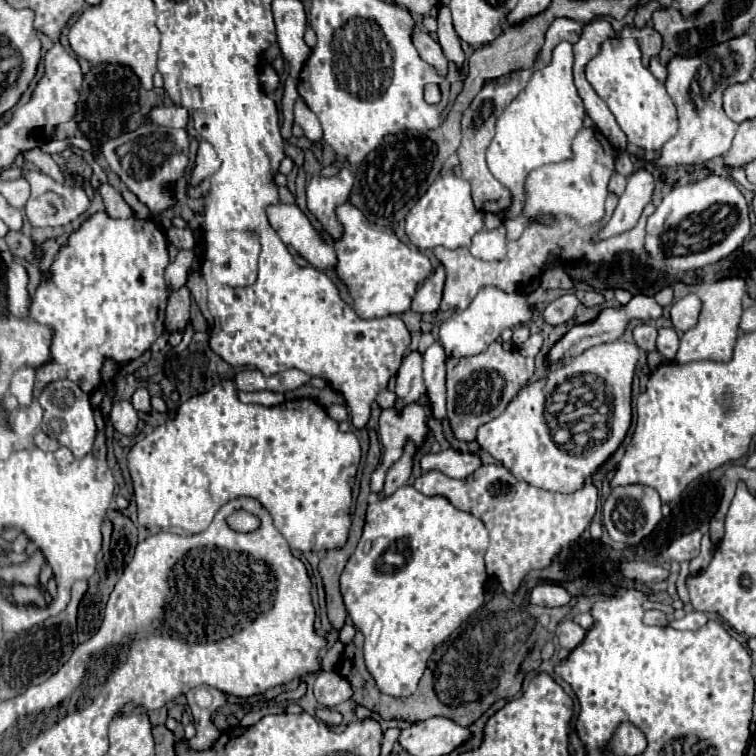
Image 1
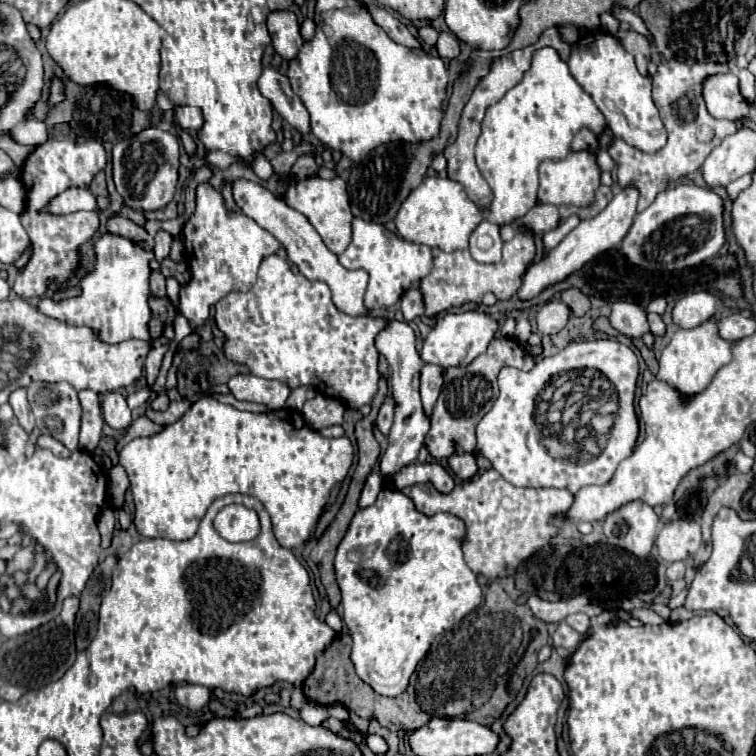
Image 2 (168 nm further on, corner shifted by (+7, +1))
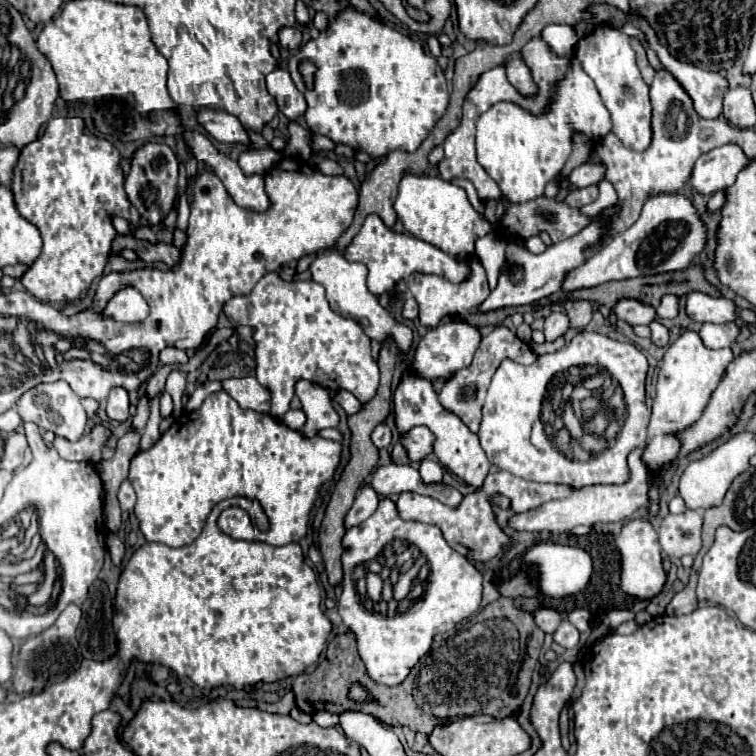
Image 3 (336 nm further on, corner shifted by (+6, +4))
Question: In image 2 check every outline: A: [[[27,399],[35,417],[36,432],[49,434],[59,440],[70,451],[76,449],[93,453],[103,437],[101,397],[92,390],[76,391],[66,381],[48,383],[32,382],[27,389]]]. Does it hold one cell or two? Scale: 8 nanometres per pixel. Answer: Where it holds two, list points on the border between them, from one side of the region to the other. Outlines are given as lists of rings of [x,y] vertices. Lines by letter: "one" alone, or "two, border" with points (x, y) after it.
A: two, border (79, 391), (77, 398), (81, 412), (79, 417), (78, 448)

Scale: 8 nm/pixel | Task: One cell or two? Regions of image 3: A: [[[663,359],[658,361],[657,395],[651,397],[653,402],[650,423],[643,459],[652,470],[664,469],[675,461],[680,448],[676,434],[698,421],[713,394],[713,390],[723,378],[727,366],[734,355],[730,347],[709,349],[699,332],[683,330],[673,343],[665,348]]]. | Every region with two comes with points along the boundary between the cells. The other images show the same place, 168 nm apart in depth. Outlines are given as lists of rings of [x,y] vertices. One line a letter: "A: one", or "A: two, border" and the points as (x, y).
A: one

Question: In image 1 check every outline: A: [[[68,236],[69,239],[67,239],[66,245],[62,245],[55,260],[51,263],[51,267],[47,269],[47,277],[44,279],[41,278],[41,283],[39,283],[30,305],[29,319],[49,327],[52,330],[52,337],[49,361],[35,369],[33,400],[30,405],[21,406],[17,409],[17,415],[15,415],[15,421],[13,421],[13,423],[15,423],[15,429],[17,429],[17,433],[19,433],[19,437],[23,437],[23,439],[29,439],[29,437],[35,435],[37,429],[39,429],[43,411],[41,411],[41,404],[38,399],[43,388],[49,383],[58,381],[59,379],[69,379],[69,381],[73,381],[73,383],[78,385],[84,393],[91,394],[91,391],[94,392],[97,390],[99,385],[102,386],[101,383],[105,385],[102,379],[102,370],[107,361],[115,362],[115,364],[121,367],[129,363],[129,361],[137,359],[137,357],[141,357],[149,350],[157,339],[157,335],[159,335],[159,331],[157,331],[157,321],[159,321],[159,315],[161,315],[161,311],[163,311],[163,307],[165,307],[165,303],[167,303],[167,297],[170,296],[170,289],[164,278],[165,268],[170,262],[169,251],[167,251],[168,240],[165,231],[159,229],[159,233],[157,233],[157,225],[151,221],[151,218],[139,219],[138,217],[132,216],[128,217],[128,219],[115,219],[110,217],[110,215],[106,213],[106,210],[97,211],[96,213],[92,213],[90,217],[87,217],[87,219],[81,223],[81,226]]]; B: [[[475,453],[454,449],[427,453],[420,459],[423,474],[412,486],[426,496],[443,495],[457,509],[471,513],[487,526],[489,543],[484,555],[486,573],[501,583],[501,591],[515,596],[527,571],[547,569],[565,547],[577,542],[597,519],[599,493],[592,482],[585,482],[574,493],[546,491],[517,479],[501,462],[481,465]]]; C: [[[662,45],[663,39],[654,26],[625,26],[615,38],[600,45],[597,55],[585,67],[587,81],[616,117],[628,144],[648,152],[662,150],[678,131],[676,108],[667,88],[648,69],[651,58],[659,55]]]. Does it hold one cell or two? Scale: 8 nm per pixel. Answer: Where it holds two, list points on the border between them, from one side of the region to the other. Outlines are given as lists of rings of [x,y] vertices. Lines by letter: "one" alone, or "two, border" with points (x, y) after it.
A: one
B: two, border (481, 466), (463, 478), (454, 478), (435, 469), (423, 471)
C: two, border (617, 35), (632, 37), (638, 43), (641, 61), (647, 66)

